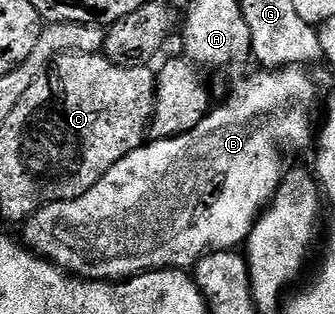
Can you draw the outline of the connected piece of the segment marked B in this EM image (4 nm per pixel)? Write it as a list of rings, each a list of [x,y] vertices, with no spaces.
[[[291,66],[291,67],[288,67],[288,68],[276,68],[276,69],[273,69],[273,70],[262,70],[262,71],[259,71],[259,73],[260,73],[260,74],[259,74],[259,76],[254,76],[254,77],[252,77],[252,78],[251,78],[251,80],[246,80],[246,81],[244,81],[244,82],[243,82],[243,84],[242,84],[242,85],[240,85],[240,86],[239,86],[239,88],[238,88],[238,89],[236,89],[236,90],[235,90],[235,92],[234,92],[234,97],[232,97],[232,98],[231,98],[231,100],[230,100],[230,101],[228,101],[228,102],[227,102],[227,104],[224,104],[224,105],[222,105],[222,106],[221,106],[221,107],[220,107],[220,108],[218,108],[218,106],[214,106],[214,107],[211,107],[211,110],[210,110],[210,112],[209,112],[209,113],[208,113],[208,115],[207,115],[207,116],[205,116],[205,118],[203,118],[203,119],[202,119],[202,121],[201,121],[201,122],[200,122],[200,126],[196,126],[196,127],[195,127],[195,128],[193,128],[193,129],[192,129],[192,130],[188,130],[188,134],[180,134],[180,135],[179,135],[179,136],[174,136],[174,137],[173,137],[173,138],[172,138],[172,139],[171,139],[171,140],[150,140],[150,141],[149,141],[149,142],[147,142],[147,143],[145,143],[145,144],[143,144],[143,145],[142,145],[142,147],[141,147],[141,148],[138,148],[138,149],[136,149],[136,150],[135,150],[135,151],[134,151],[134,152],[133,152],[133,153],[132,153],[132,154],[128,154],[128,155],[127,155],[127,156],[125,156],[125,158],[124,158],[124,159],[122,159],[122,160],[121,160],[121,161],[120,161],[120,162],[116,162],[116,166],[112,166],[112,170],[108,170],[108,174],[104,174],[104,178],[100,178],[100,182],[96,182],[96,186],[92,186],[92,190],[88,190],[88,194],[80,194],[80,198],[76,198],[76,199],[75,199],[75,200],[65,200],[65,201],[64,201],[64,202],[52,202],[52,203],[51,203],[51,204],[49,204],[49,205],[48,205],[48,206],[44,206],[44,207],[43,207],[43,208],[42,208],[42,209],[40,209],[40,210],[39,210],[39,211],[38,211],[38,212],[37,212],[37,213],[36,213],[36,214],[32,214],[32,215],[31,215],[31,216],[30,216],[30,217],[29,217],[29,218],[27,218],[27,220],[25,220],[25,221],[24,221],[24,223],[23,223],[23,224],[22,224],[22,225],[21,225],[21,228],[20,228],[20,231],[22,231],[22,236],[21,236],[21,235],[20,235],[20,240],[21,240],[21,243],[23,243],[23,244],[25,244],[25,245],[26,245],[26,247],[27,247],[27,248],[29,248],[29,249],[30,249],[30,251],[32,251],[32,252],[35,252],[35,253],[36,253],[36,254],[37,254],[37,256],[41,256],[41,257],[42,257],[42,259],[43,259],[43,260],[47,260],[47,262],[48,262],[48,263],[50,263],[50,264],[54,264],[54,265],[55,265],[55,266],[57,266],[57,267],[58,267],[58,268],[61,268],[61,269],[62,269],[62,271],[63,271],[63,272],[65,272],[65,273],[67,273],[67,274],[69,274],[69,275],[72,275],[72,276],[76,276],[76,277],[79,277],[79,278],[81,278],[81,279],[83,279],[83,280],[85,280],[85,281],[87,281],[87,282],[121,282],[121,281],[123,281],[123,280],[125,280],[125,279],[127,279],[127,278],[129,278],[129,277],[132,277],[132,276],[137,276],[137,275],[139,275],[139,274],[141,274],[141,273],[143,273],[143,272],[157,272],[157,271],[159,271],[159,270],[190,270],[190,269],[193,269],[193,267],[194,267],[194,265],[195,265],[195,264],[197,264],[197,262],[198,262],[198,260],[199,260],[199,258],[201,258],[201,257],[202,257],[202,256],[204,256],[204,255],[206,255],[206,253],[207,253],[207,252],[212,252],[212,251],[215,251],[215,250],[234,250],[234,249],[237,249],[237,248],[238,248],[238,247],[239,247],[239,246],[242,246],[242,245],[245,245],[245,244],[246,244],[246,243],[247,243],[247,241],[249,241],[249,238],[250,238],[250,231],[251,231],[251,230],[252,230],[252,229],[253,229],[253,228],[254,228],[254,223],[256,223],[256,221],[257,221],[257,220],[258,220],[258,217],[259,217],[259,216],[261,216],[261,215],[262,215],[262,213],[263,213],[263,212],[265,212],[265,211],[266,211],[266,208],[267,208],[267,206],[269,206],[269,204],[270,204],[270,201],[271,201],[271,200],[273,200],[273,199],[274,199],[274,196],[275,196],[275,195],[276,195],[276,194],[277,194],[277,193],[278,193],[278,187],[280,187],[280,185],[281,185],[281,184],[282,184],[282,177],[283,177],[283,175],[284,175],[284,167],[283,167],[283,168],[282,168],[282,147],[284,147],[284,146],[285,146],[285,144],[291,144],[291,146],[292,146],[292,147],[294,147],[294,148],[306,148],[306,147],[308,147],[308,146],[309,146],[309,144],[310,144],[310,147],[311,147],[311,144],[312,144],[312,141],[313,141],[313,140],[314,140],[314,139],[315,139],[315,136],[316,136],[316,132],[315,132],[315,129],[314,129],[314,128],[313,128],[313,127],[312,127],[312,128],[311,128],[311,129],[310,129],[310,119],[312,119],[312,118],[313,118],[313,116],[314,116],[314,103],[316,103],[316,102],[317,102],[317,100],[318,100],[318,88],[317,88],[317,86],[316,86],[316,85],[314,85],[314,80],[313,80],[313,78],[312,78],[312,77],[310,77],[310,76],[309,76],[309,74],[308,74],[308,73],[306,73],[306,72],[309,72],[309,71],[307,71],[307,69],[306,69],[306,68],[305,68],[305,67],[302,67],[302,66]]]

